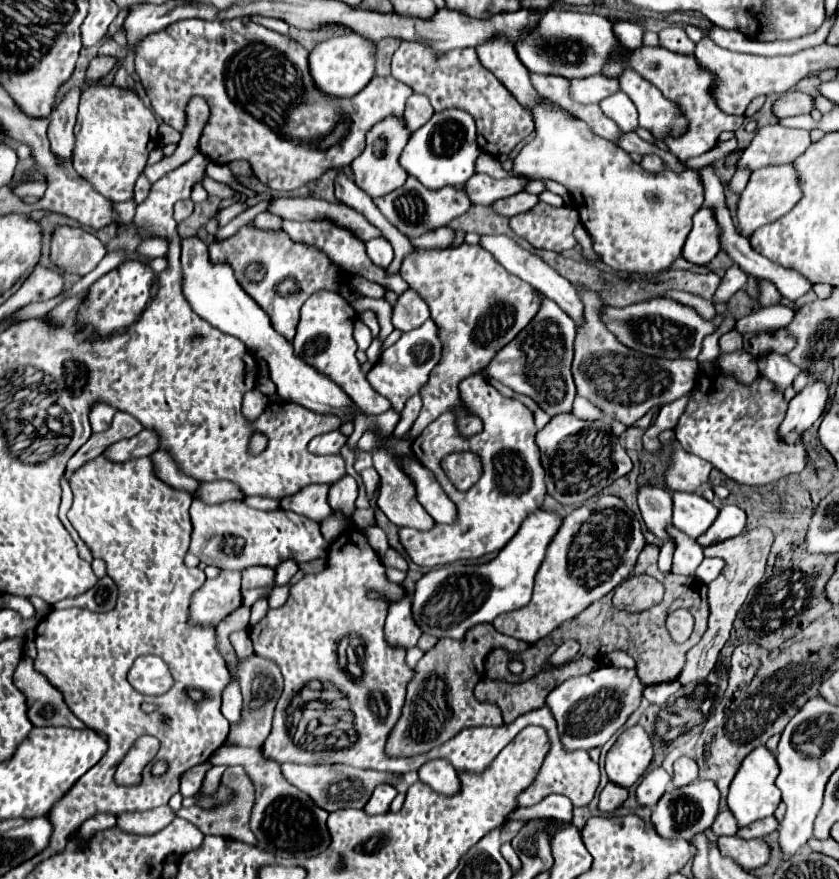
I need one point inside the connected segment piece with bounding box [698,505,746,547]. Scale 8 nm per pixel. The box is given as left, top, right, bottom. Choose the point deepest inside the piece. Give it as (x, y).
(730, 522)

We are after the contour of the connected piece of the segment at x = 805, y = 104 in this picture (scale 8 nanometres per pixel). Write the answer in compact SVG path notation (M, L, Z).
M786 91L776 103L774 103L774 115L778 117L794 117L814 111L814 97L802 93L802 91Z

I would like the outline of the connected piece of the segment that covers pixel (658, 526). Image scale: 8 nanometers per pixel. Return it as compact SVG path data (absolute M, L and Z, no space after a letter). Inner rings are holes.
M644 487L638 491L638 507L648 531L658 537L662 543L672 541L674 537L666 531L672 523L672 495L662 487Z

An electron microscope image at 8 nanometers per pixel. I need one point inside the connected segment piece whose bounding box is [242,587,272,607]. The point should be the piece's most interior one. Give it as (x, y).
(250, 596)

